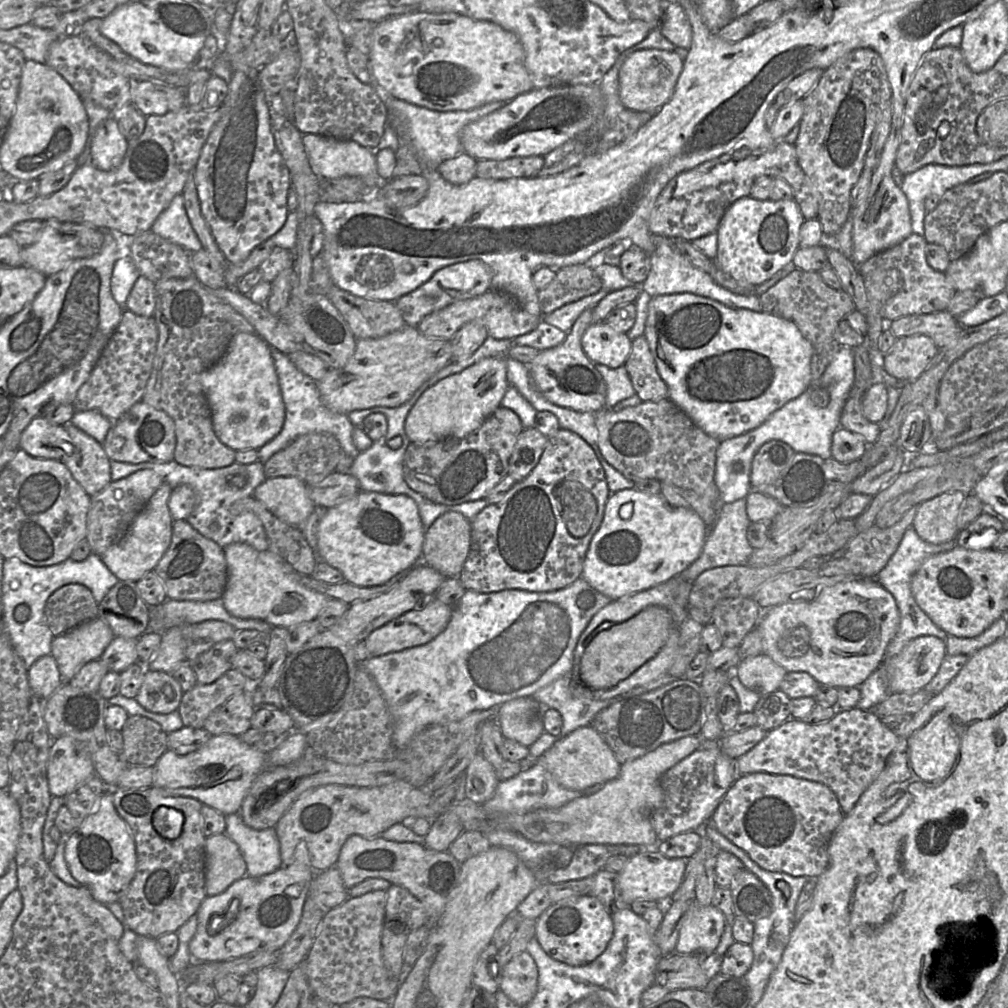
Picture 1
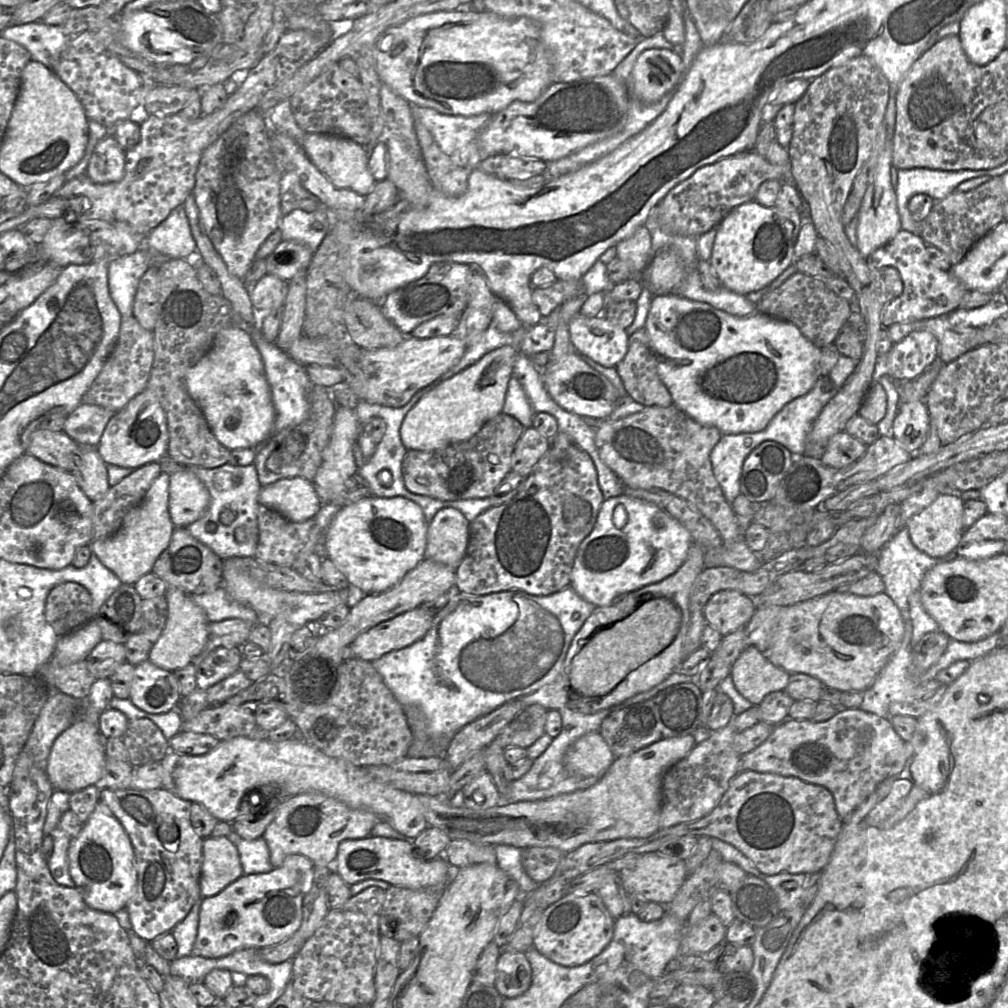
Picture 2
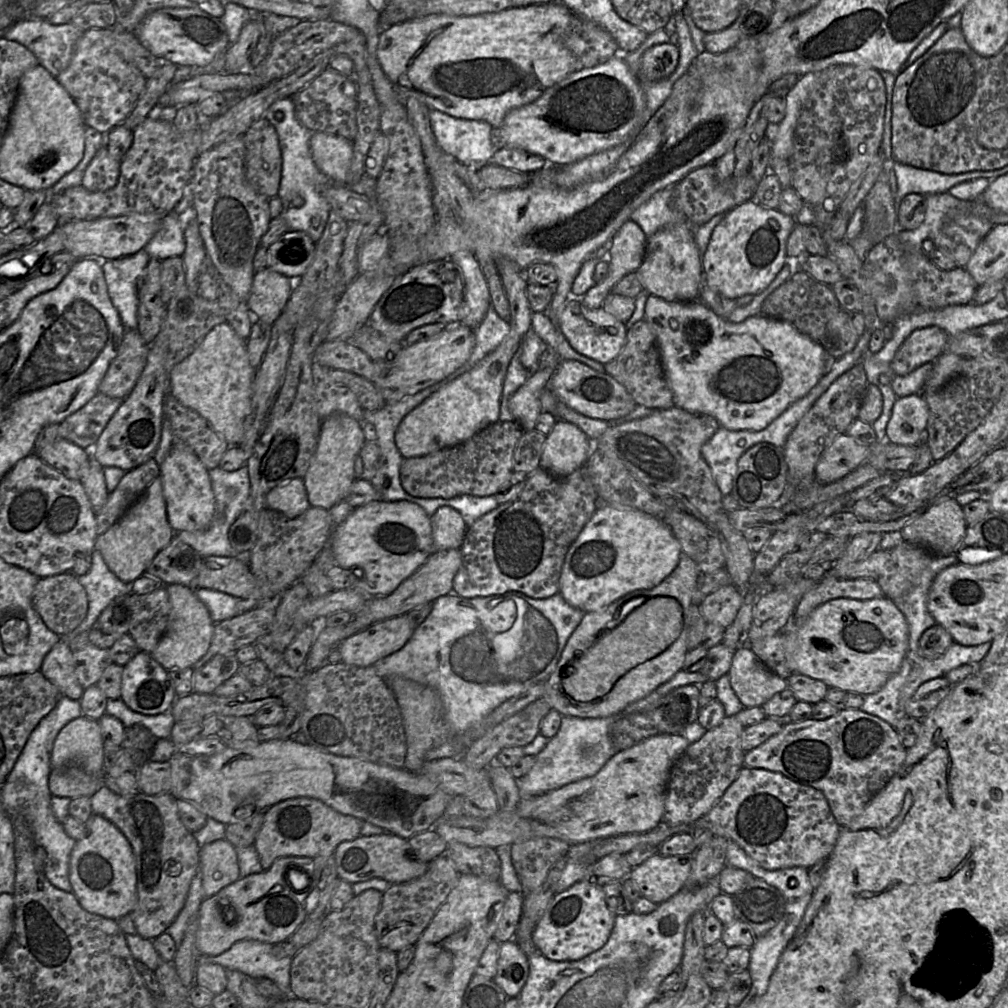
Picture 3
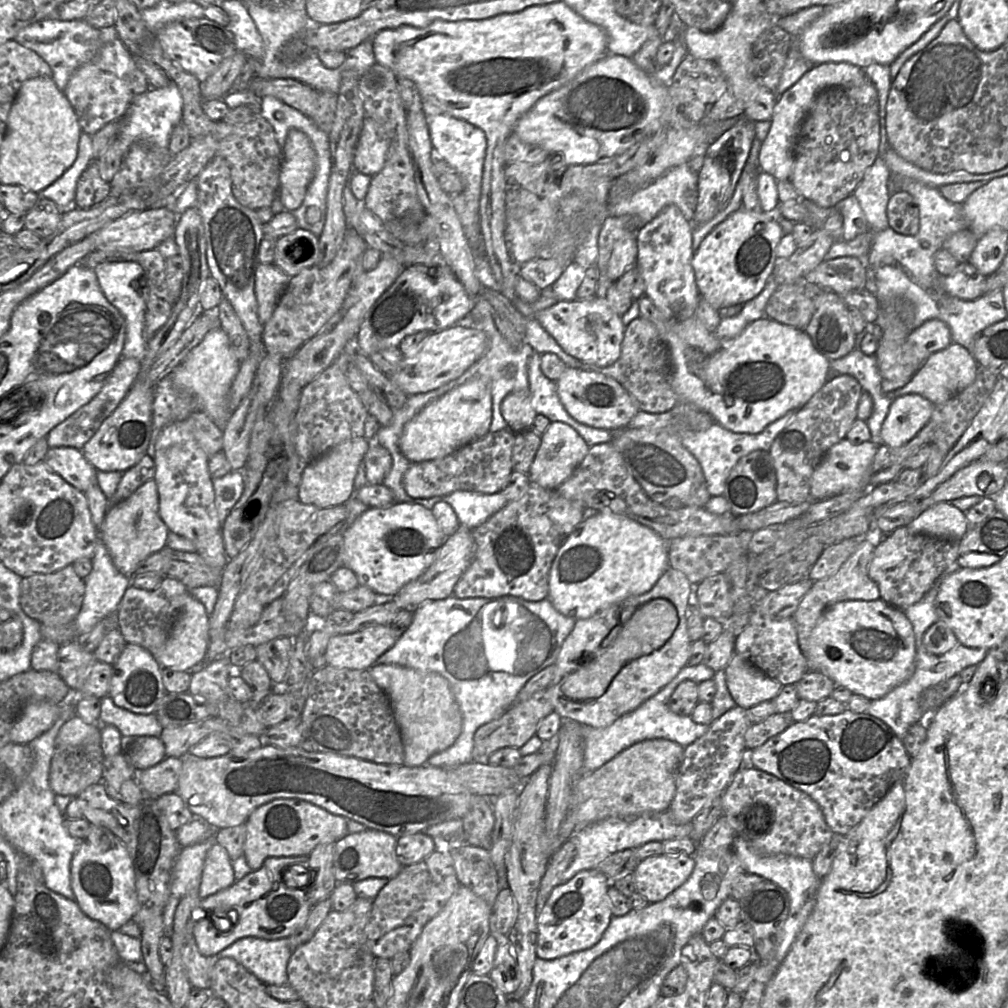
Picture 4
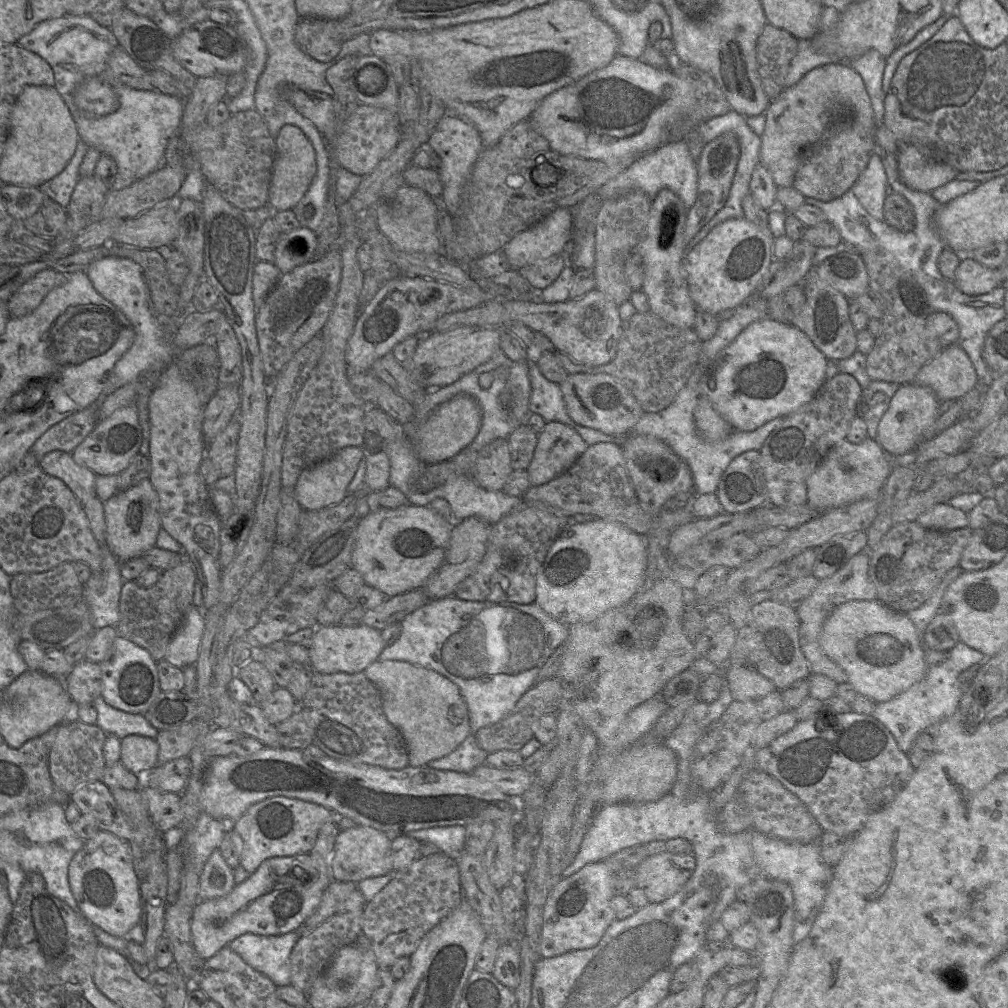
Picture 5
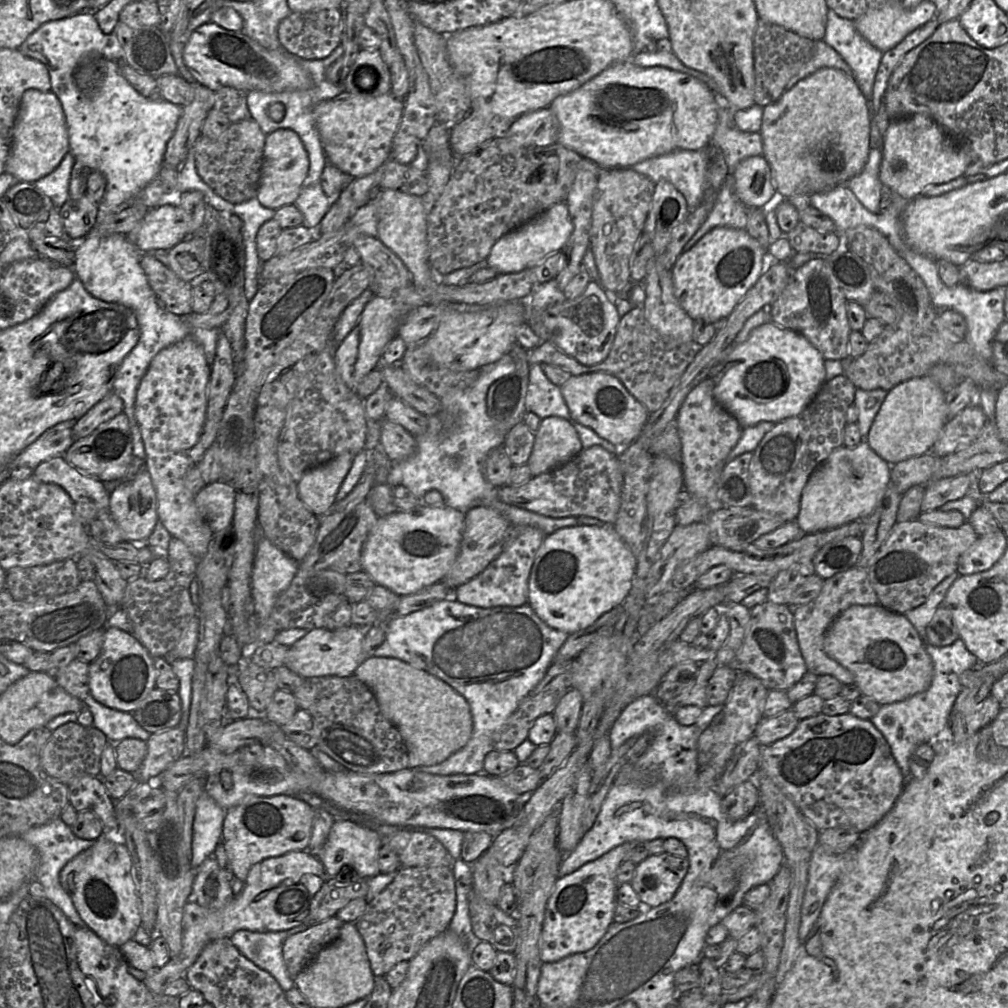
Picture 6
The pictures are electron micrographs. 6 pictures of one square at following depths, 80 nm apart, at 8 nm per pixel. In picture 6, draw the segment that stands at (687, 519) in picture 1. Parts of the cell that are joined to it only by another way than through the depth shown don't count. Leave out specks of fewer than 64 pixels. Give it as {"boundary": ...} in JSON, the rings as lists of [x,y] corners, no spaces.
{"boundary":[[[576,525],[547,535],[528,579],[528,604],[548,626],[569,635],[590,627],[629,594],[637,558],[613,525]]]}

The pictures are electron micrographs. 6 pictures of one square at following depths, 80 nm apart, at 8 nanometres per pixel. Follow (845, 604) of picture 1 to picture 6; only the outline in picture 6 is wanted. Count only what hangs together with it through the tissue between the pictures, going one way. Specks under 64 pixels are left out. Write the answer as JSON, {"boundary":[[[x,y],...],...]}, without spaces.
{"boundary":[[[880,604],[852,605],[844,610],[828,628],[824,649],[829,657],[852,673],[854,684],[862,696],[873,699],[880,706],[902,701],[925,691],[933,680],[933,661],[915,627],[904,614],[894,613]]]}

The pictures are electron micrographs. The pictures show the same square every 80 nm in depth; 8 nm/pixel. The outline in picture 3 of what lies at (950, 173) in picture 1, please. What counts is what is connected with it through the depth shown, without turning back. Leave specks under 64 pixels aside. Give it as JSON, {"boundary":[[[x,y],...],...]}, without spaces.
{"boundary":[[[893,161],[892,170],[895,172],[896,184],[897,184],[897,190],[894,196],[894,207],[896,214],[897,214],[897,208],[901,200],[907,194],[916,193],[922,195],[929,195],[929,194],[946,193],[950,188],[962,182],[967,182],[979,178],[985,178],[990,181],[995,179],[993,178],[993,174],[987,173],[988,171],[970,171],[960,174],[943,174],[936,171],[916,168],[896,161]]]}

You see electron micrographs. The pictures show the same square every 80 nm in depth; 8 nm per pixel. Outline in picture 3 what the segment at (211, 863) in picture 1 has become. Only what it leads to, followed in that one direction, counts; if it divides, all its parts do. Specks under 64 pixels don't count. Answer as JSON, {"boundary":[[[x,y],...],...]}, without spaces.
{"boundary":[[[225,839],[203,845],[200,850],[199,874],[206,898],[236,882],[240,879],[236,848]]]}

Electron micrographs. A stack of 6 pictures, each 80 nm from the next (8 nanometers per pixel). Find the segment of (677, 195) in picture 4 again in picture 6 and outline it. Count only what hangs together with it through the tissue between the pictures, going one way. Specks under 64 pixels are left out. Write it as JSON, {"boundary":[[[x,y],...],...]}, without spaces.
{"boundary":[[[708,147],[700,150],[675,150],[670,153],[648,158],[631,168],[651,179],[654,184],[665,180],[670,182],[685,198],[690,210],[696,208],[704,200],[707,191],[706,170],[708,167]]]}

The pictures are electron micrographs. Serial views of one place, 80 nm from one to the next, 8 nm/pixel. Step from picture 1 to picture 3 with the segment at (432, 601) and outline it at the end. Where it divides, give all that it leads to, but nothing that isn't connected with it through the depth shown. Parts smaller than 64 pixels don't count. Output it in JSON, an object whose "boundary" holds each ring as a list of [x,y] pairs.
{"boundary":[[[407,614],[400,615],[394,618],[377,622],[367,627],[366,629],[344,639],[337,645],[336,649],[340,652],[341,662],[345,664],[357,667],[373,666],[378,660],[400,650],[411,638],[416,627],[417,626],[412,624]]]}

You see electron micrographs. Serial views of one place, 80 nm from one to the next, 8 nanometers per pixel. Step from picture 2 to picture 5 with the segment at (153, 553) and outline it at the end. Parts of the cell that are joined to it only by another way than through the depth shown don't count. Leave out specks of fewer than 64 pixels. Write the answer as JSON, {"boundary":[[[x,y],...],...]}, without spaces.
{"boundary":[[[148,478],[128,489],[118,490],[104,503],[104,511],[107,524],[106,545],[119,561],[137,558],[155,547],[161,523],[157,493]]]}

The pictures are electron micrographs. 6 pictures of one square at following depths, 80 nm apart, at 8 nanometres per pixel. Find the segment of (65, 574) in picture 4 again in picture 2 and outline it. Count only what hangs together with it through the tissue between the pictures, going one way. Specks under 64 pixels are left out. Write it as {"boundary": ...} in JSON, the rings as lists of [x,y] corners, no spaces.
{"boundary":[[[79,583],[58,584],[46,598],[44,616],[59,637],[66,635],[94,618],[91,595]]]}

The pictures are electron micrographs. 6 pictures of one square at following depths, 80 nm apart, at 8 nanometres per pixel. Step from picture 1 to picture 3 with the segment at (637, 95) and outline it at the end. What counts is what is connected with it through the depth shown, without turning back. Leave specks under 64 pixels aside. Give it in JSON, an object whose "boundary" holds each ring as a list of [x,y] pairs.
{"boundary":[[[672,42],[646,50],[642,55],[637,75],[639,82],[644,85],[668,78],[677,68],[679,54],[678,46]]]}

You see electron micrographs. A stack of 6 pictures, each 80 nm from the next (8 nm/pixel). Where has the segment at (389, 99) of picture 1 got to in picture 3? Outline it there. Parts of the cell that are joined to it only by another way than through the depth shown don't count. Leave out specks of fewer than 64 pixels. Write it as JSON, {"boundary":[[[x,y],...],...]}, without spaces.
{"boundary":[[[434,109],[429,111],[429,120],[437,144],[445,154],[453,157],[468,169],[480,169],[490,162],[497,144],[494,142],[493,128],[488,122],[456,118]]]}

